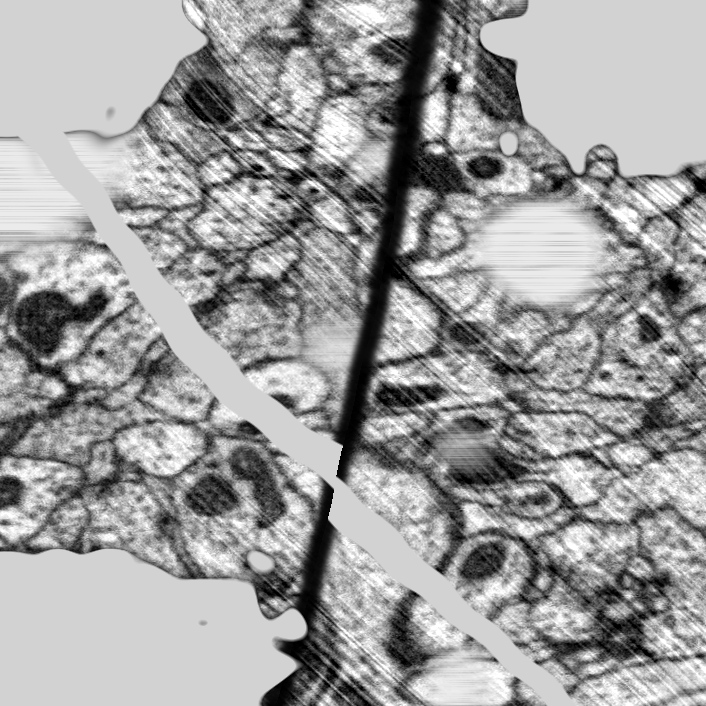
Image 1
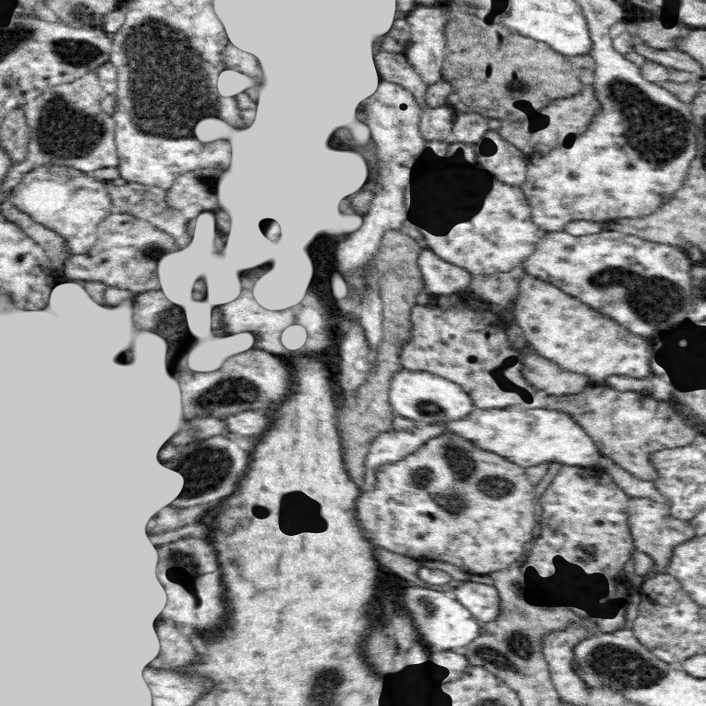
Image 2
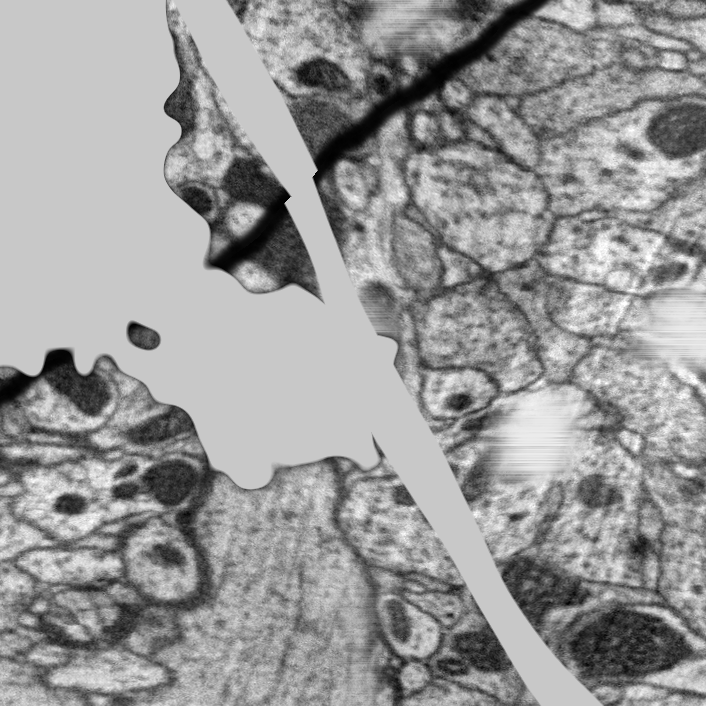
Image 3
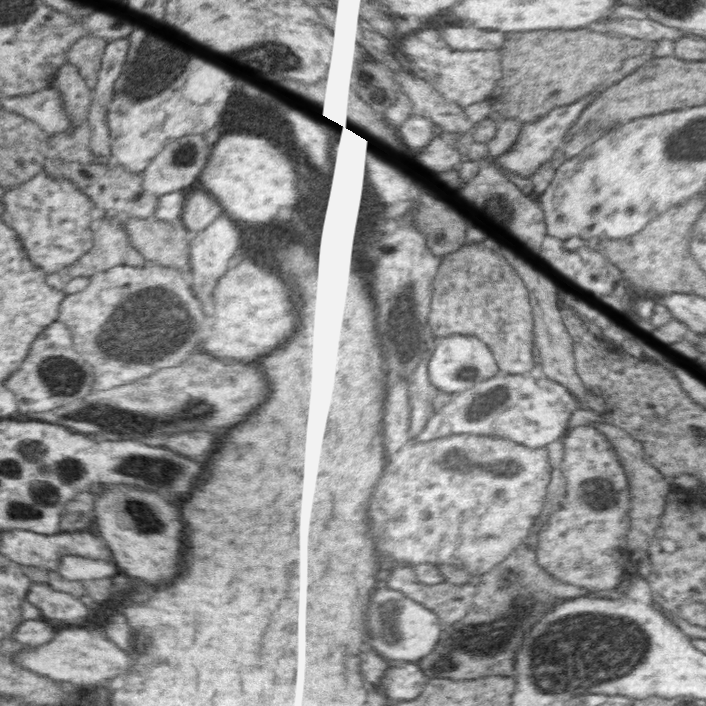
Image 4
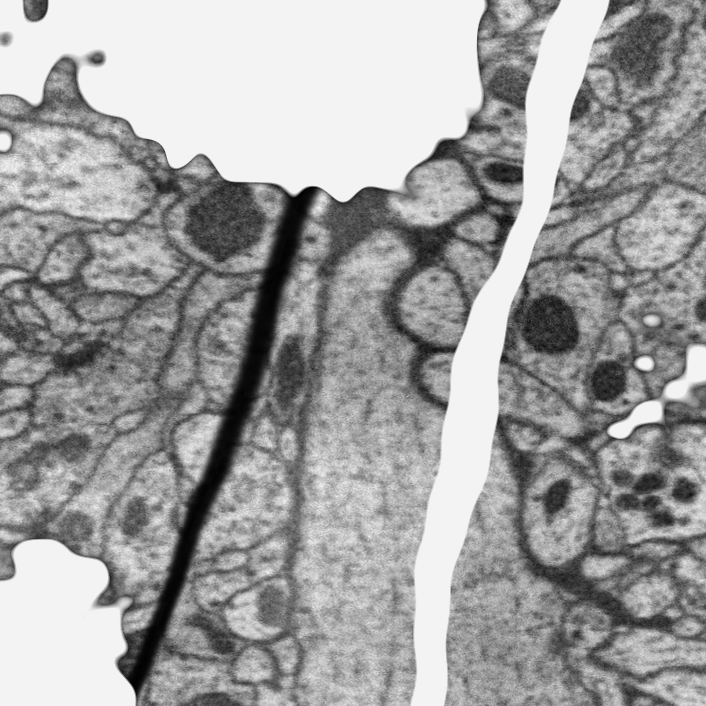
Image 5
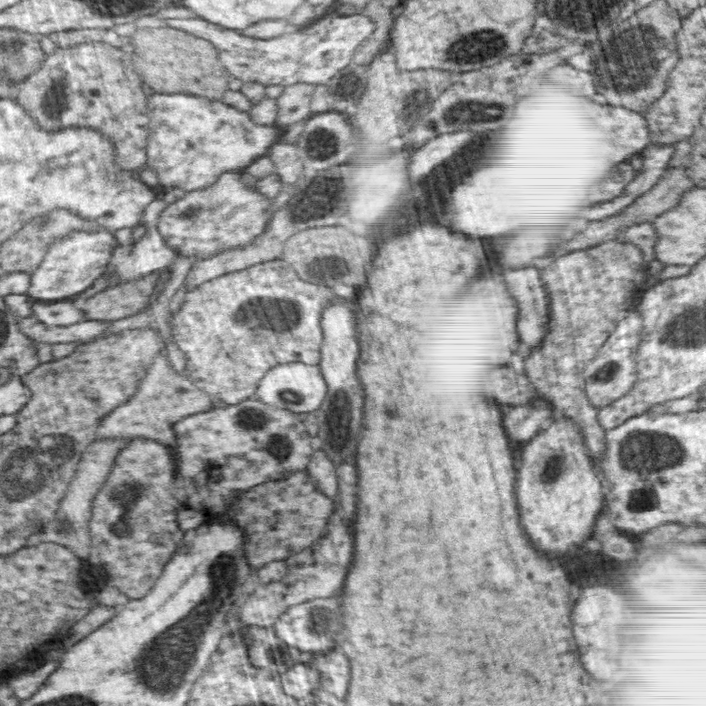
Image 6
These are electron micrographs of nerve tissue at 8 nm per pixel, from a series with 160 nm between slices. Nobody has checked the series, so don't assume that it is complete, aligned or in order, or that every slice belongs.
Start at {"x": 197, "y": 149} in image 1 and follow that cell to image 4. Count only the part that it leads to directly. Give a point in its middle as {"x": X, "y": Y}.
{"x": 653, "y": 87}

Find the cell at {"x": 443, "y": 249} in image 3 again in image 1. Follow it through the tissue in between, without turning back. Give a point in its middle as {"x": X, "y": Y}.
{"x": 268, "y": 263}

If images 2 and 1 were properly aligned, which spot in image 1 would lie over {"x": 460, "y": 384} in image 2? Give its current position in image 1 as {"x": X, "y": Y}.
{"x": 251, "y": 365}

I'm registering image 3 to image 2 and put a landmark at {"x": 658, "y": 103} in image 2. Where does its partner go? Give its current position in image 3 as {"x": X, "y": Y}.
{"x": 682, "y": 93}

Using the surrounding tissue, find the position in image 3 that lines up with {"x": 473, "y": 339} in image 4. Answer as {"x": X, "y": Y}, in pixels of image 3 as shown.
{"x": 459, "y": 367}

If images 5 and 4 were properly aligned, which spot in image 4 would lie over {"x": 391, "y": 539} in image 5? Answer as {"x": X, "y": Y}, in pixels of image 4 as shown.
{"x": 276, "y": 551}

